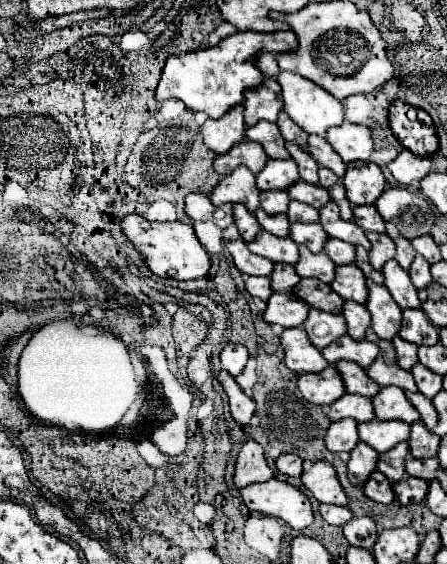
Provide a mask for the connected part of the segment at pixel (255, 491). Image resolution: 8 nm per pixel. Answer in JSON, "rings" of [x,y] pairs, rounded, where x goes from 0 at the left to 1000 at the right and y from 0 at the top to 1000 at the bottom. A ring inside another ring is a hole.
{"rings":[[[609,848],[586,858],[559,858],[537,876],[555,904],[631,918],[658,940],[680,940],[702,926],[694,887],[644,855]]]}

